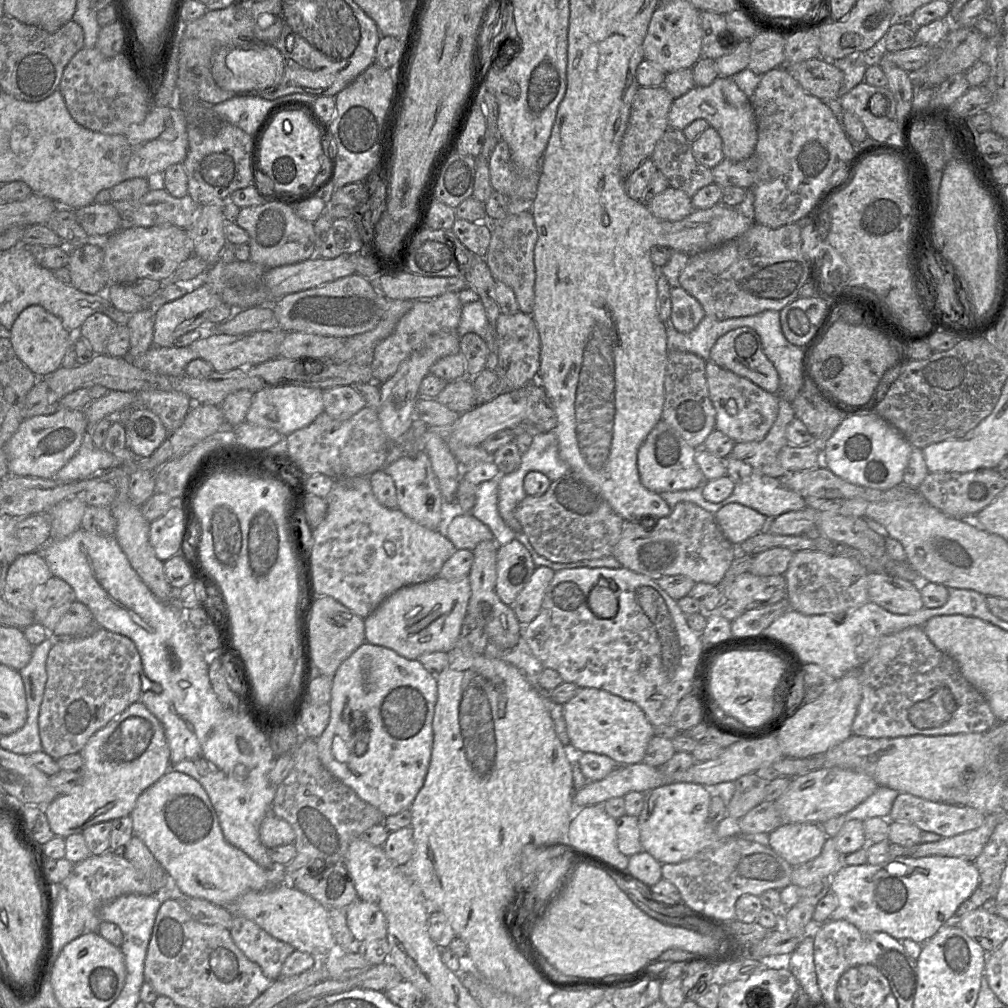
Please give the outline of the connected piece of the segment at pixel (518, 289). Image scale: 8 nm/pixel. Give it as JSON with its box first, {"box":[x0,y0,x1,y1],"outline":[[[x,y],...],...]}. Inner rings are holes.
{"box":[485,211,538,315],"outline":[[[530,211],[508,214],[500,220],[490,220],[491,241],[485,261],[495,281],[508,285],[515,293],[519,310],[532,315],[535,300],[536,270],[534,263],[535,245],[538,232]]]}

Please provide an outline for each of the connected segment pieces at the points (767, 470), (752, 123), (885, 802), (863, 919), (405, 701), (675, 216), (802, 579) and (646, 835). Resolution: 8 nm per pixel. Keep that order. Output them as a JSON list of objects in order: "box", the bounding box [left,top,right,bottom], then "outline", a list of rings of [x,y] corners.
[{"box":[730,397,795,477],"outline":[[[780,397],[777,418],[765,438],[761,441],[735,443],[730,457],[749,464],[764,475],[783,477],[787,472],[779,463],[778,454],[788,445],[786,429],[795,418],[792,404]]]},{"box":[668,76,758,161],"outline":[[[718,76],[709,86],[694,86],[674,99],[668,115],[669,128],[682,131],[696,119],[706,120],[720,134],[724,158],[741,161],[755,154],[758,131],[754,110],[750,98],[731,77]]]},{"box":[845,787,899,821],"outline":[[[879,787],[865,801],[845,814],[847,821],[864,821],[870,818],[887,819],[899,792],[888,787]]]},{"box":[829,857,980,944],"outline":[[[896,857],[877,865],[843,866],[831,877],[831,892],[836,895],[838,906],[829,920],[848,921],[864,934],[885,932],[898,940],[911,939],[924,944],[941,927],[953,921],[959,906],[979,884],[980,874],[973,861],[959,857]]]},{"box":[316,641,437,817],"outline":[[[365,641],[340,664],[332,677],[329,723],[316,741],[321,763],[385,817],[410,809],[430,764],[436,701],[437,680],[419,660],[409,660],[389,648]]]},{"box":[646,187,694,222],"outline":[[[672,187],[646,204],[655,217],[671,222],[684,219],[694,210],[691,198],[684,191]]]},{"box":[783,551,869,615],"outline":[[[817,551],[795,552],[783,575],[791,608],[804,615],[844,614],[869,601],[868,571],[856,560]]]},{"box":[638,782,723,864],"outline":[[[675,782],[644,793],[643,809],[638,816],[642,850],[661,864],[680,863],[693,858],[704,849],[713,849],[723,841],[708,821],[711,791],[689,782]]]}]

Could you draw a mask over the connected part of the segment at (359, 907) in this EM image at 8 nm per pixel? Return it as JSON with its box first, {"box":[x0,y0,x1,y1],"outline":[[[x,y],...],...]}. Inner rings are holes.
{"box":[345,899,387,942],"outline":[[[358,899],[345,910],[345,915],[355,942],[387,938],[387,920],[376,904]]]}

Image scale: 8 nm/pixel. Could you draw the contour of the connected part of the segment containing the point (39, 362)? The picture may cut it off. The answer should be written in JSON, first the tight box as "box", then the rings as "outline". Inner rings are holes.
{"box":[7,305,74,377],"outline":[[[39,305],[25,308],[7,332],[15,354],[37,377],[43,377],[61,366],[67,349],[74,343],[74,334],[64,328],[57,316]]]}

